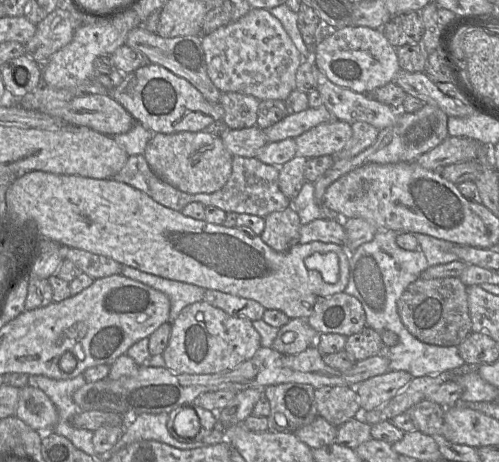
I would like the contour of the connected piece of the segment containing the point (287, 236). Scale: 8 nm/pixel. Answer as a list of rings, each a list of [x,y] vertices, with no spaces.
[[[292,204],[284,210],[275,211],[265,218],[261,239],[277,252],[286,252],[299,243],[301,222]]]

